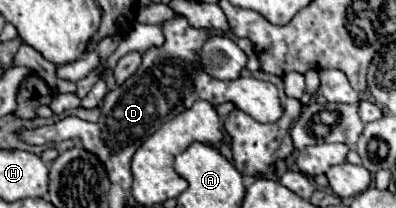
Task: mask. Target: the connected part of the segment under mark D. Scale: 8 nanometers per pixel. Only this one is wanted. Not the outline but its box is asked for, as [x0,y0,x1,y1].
[20,16,284,190]

